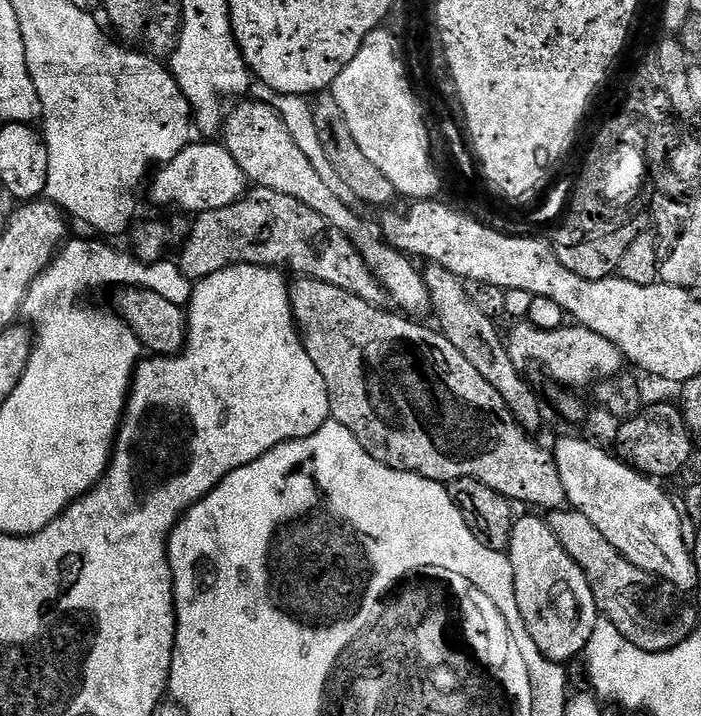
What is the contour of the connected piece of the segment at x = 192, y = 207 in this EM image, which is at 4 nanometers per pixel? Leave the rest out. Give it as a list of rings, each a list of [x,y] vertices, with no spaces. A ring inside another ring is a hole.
[[[193,142],[187,144],[182,150],[182,154],[178,154],[178,158],[174,158],[166,165],[157,167],[152,180],[152,200],[156,204],[173,204],[176,208],[181,208],[184,212],[192,212],[191,214],[199,214],[209,212],[210,210],[222,210],[222,206],[230,206],[234,202],[244,199],[245,192],[249,191],[250,181],[242,174],[242,170],[238,166],[238,162],[234,162],[234,158],[228,153],[223,143],[220,142]]]

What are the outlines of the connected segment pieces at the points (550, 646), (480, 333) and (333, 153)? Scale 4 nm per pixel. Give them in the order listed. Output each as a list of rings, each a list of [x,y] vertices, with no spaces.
[[[532,514],[536,516],[524,516],[515,521],[512,525],[512,537],[508,543],[507,558],[510,566],[514,570],[514,598],[518,598],[518,606],[522,614],[522,622],[526,622],[526,630],[530,634],[530,638],[534,638],[534,646],[538,646],[538,650],[547,660],[553,660],[556,664],[567,665],[568,660],[572,660],[576,655],[583,653],[587,649],[590,638],[592,637],[592,626],[596,624],[598,613],[596,603],[594,602],[594,590],[590,590],[590,582],[586,578],[586,574],[582,570],[582,566],[578,566],[578,562],[574,562],[574,558],[570,558],[570,554],[562,548],[562,542],[558,540],[554,534],[554,530],[548,525],[547,519],[540,514]]]
[[[428,264],[423,269],[423,274],[432,299],[431,311],[436,312],[440,319],[439,331],[452,343],[454,350],[458,350],[458,354],[462,354],[462,358],[466,358],[470,366],[474,366],[474,370],[478,370],[478,374],[482,374],[482,378],[486,378],[486,382],[490,382],[490,386],[494,386],[494,390],[502,394],[502,402],[510,406],[510,414],[514,414],[516,424],[530,434],[536,434],[544,424],[544,408],[540,405],[531,382],[524,380],[525,373],[518,366],[514,366],[514,358],[510,358],[505,337],[502,332],[500,336],[496,329],[497,321],[478,310],[474,298],[470,298],[467,283],[446,270],[446,266]]]
[[[325,90],[315,97],[312,107],[320,143],[336,174],[343,179],[343,183],[351,187],[361,205],[373,204],[374,207],[380,208],[379,210],[387,209],[391,205],[388,203],[398,196],[394,182],[390,182],[390,178],[386,178],[386,174],[382,174],[382,170],[378,170],[378,166],[374,166],[374,162],[370,162],[370,158],[362,154],[362,149],[355,141],[337,99],[331,91]]]

